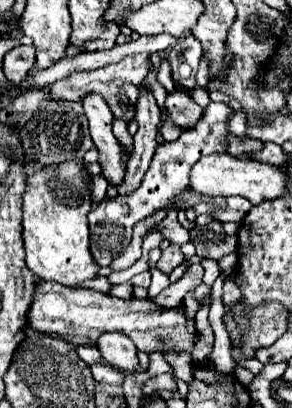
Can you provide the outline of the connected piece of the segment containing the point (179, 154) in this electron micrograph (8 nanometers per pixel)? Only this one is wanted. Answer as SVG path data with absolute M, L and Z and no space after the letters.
M212 101L206 107L206 113L202 115L202 121L190 129L184 131L176 141L172 143L162 143L150 163L150 169L146 171L142 185L138 191L130 193L128 197L116 195L112 199L104 199L94 209L88 213L90 221L90 251L96 259L98 265L110 267L110 263L122 255L122 251L130 245L132 241L132 227L136 221L156 213L158 209L166 207L174 197L178 197L186 187L188 187L188 173L190 167L202 157L202 155L212 155L212 153L228 153L228 137L230 137L230 115L232 107L228 103L216 103Z

